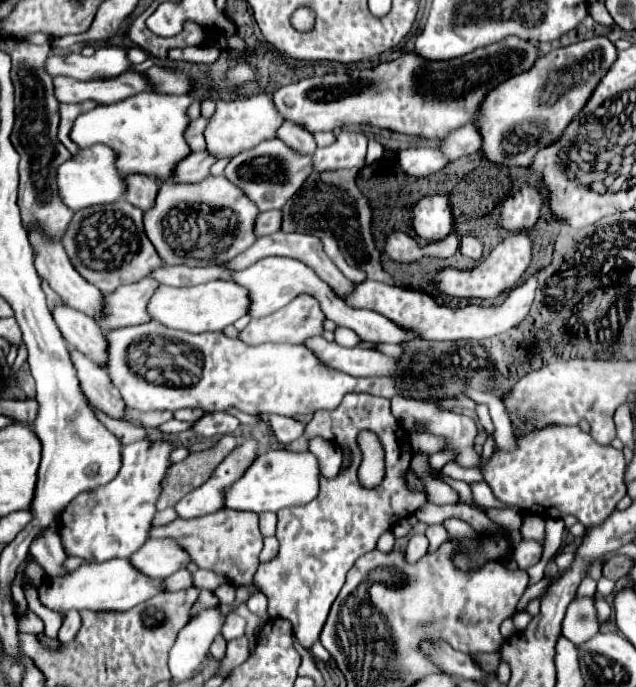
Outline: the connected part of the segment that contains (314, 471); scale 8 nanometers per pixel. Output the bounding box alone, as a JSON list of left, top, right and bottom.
[225,451,321,511]

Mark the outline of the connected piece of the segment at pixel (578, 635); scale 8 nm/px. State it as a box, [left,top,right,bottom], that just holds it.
[561,597,601,645]

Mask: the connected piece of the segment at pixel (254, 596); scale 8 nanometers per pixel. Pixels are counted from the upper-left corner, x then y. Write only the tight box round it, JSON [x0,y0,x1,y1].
[247,591,269,619]

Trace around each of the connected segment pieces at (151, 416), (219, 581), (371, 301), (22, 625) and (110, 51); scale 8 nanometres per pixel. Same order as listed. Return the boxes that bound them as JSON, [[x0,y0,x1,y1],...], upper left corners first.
[[125,409,163,427],[193,569,231,591],[357,275,537,341],[19,609,43,633],[49,47,133,81]]

